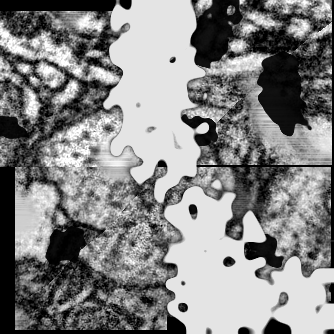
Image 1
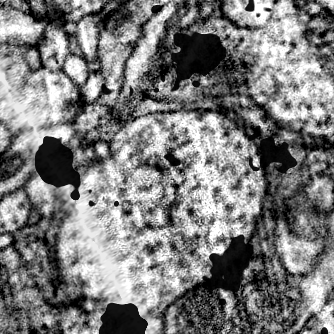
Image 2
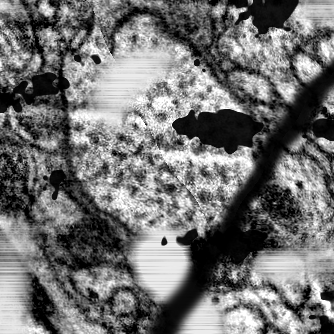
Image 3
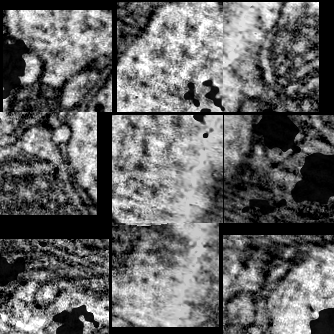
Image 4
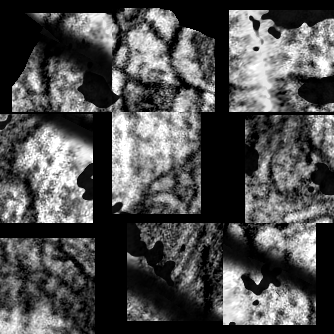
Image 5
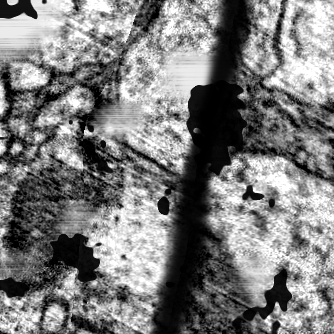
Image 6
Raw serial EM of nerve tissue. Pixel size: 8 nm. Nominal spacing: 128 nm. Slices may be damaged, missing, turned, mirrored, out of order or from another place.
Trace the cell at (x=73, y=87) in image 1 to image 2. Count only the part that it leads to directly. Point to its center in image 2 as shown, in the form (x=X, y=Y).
(x=40, y=190)

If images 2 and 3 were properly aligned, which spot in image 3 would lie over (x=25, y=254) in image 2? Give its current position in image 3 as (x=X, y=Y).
(x=191, y=32)

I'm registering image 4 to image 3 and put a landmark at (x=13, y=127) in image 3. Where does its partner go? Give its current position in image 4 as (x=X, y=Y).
(x=309, y=137)

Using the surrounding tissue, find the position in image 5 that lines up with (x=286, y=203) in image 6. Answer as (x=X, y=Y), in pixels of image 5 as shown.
(x=164, y=148)

